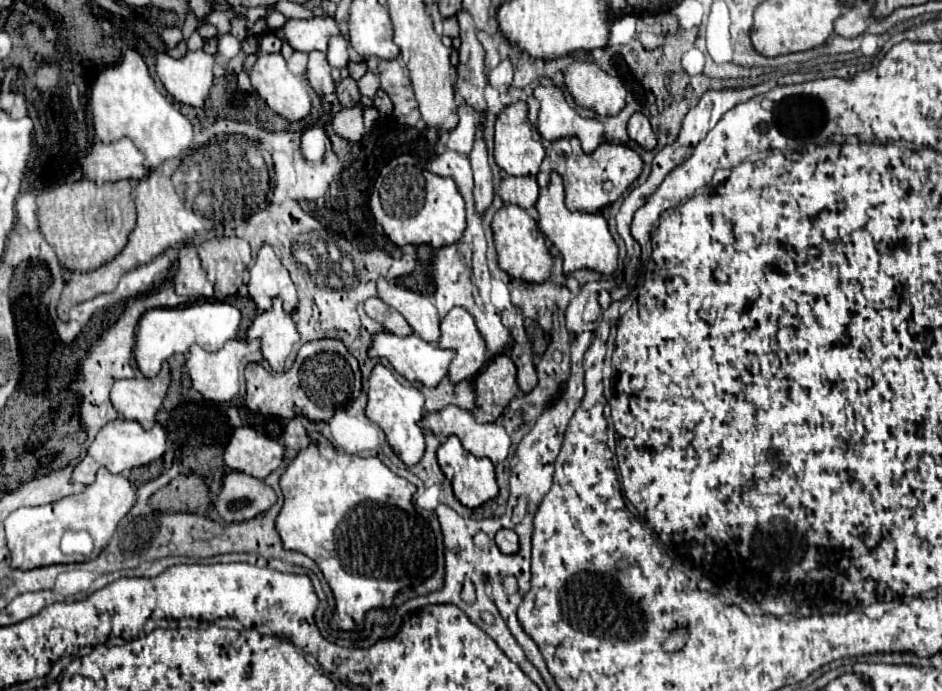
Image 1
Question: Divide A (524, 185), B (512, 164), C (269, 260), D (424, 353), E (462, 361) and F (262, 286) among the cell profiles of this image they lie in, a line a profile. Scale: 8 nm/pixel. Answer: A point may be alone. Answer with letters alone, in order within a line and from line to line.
A
B
C F
D
E

